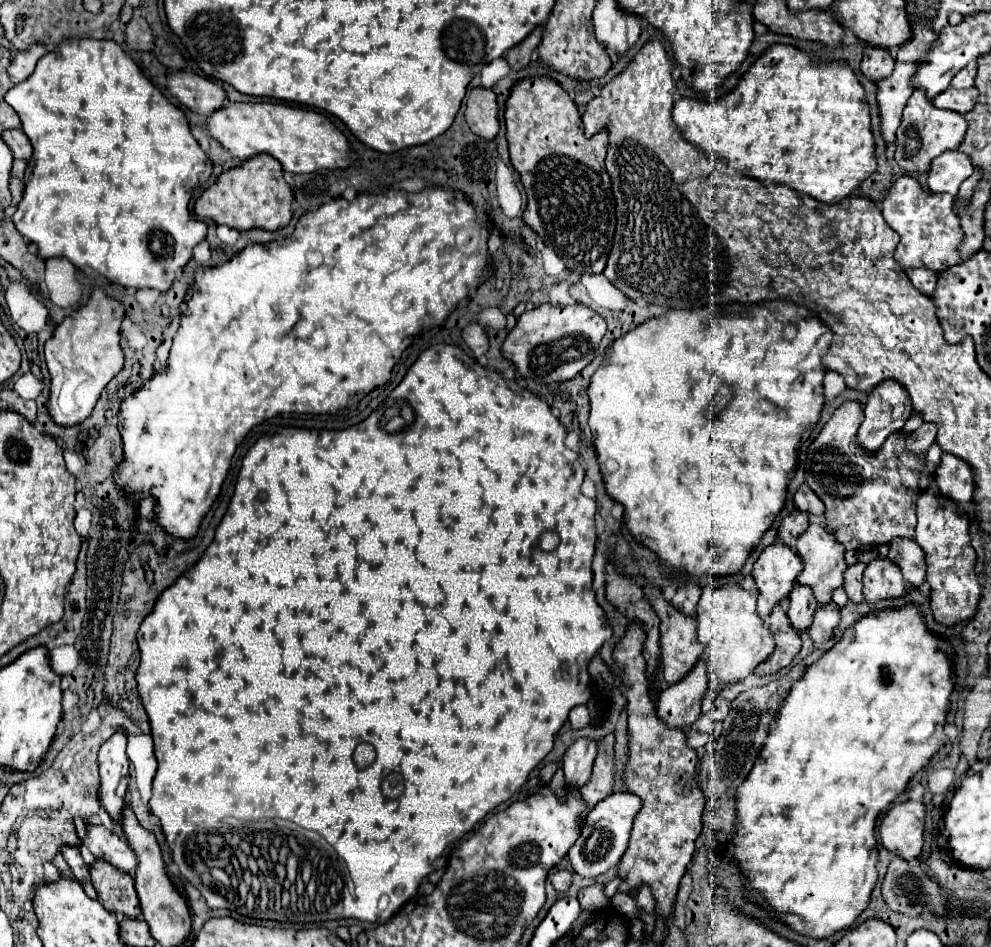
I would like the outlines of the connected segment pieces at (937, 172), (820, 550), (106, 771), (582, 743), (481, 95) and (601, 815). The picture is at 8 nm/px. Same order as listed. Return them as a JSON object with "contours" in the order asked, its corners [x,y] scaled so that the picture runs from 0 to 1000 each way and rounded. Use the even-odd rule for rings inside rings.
{"contours":[[[[967,158],[953,161],[953,165],[947,165],[940,169],[938,182],[936,182],[936,199],[938,203],[957,203],[961,207],[967,205],[969,194],[981,184],[981,173],[977,165],[969,163]]],[[[817,553],[813,558],[813,562],[805,568],[803,583],[805,583],[805,587],[809,589],[809,596],[811,596],[811,600],[805,608],[805,617],[817,619],[819,625],[821,625],[821,631],[825,634],[827,640],[838,638],[840,625],[850,619],[850,606],[856,600],[854,593],[852,593],[852,577],[844,574],[844,570],[840,570],[840,564],[831,555]]],[[[117,773],[109,784],[103,786],[101,796],[101,828],[99,828],[99,845],[109,862],[123,872],[123,855],[127,851],[129,836],[129,798],[127,798],[127,777]]],[[[583,779],[571,792],[571,796],[567,800],[567,813],[569,813],[573,836],[585,834],[595,824],[601,792],[603,792],[601,781],[593,781],[593,779]]],[[[478,93],[472,99],[472,110],[470,110],[470,129],[476,137],[476,141],[498,148],[503,137],[505,137],[505,127],[503,127],[503,110],[501,110],[501,99],[496,95],[488,93]]],[[[634,835],[619,836],[612,841],[605,849],[601,849],[599,855],[591,864],[591,870],[589,870],[583,887],[573,898],[573,908],[575,908],[577,919],[587,927],[599,927],[599,925],[609,923],[618,914],[624,914],[630,898],[634,895],[638,866],[644,855],[646,855],[646,843],[638,841],[638,837]]]]}

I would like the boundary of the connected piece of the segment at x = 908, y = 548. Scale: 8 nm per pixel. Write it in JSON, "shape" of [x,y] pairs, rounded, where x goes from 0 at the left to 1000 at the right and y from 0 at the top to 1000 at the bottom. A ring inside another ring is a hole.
{"shape":[[[900,570],[896,591],[902,593],[918,619],[928,619],[934,610],[934,591],[922,570]]]}

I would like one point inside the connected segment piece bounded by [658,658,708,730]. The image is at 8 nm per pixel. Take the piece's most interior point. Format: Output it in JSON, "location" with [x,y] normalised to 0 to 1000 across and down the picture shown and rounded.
{"location":[685,744]}

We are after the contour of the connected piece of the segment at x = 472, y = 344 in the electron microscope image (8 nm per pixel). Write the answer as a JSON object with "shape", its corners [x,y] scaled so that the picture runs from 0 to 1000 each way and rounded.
{"shape":[[[480,340],[472,342],[472,344],[466,348],[466,357],[468,357],[468,361],[472,363],[472,367],[478,372],[480,378],[486,376],[486,374],[490,374],[490,370],[492,370],[492,355],[490,355],[488,346],[484,346]]]}

